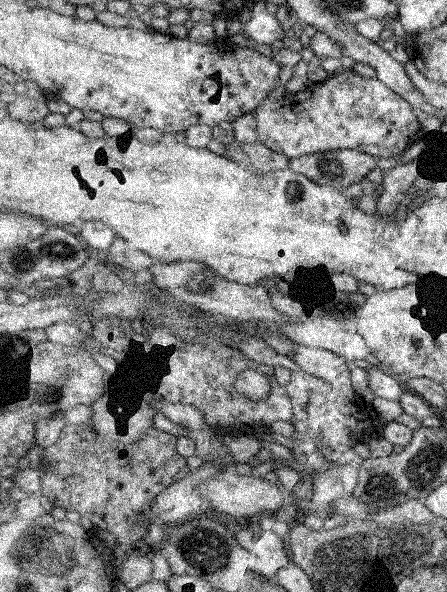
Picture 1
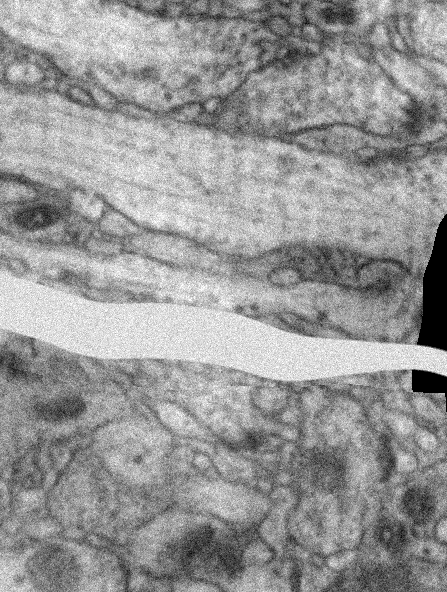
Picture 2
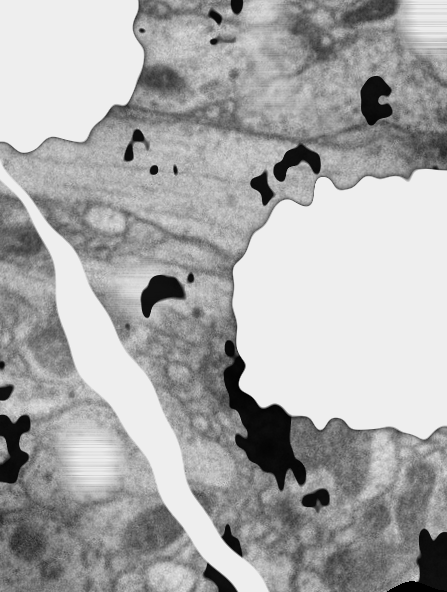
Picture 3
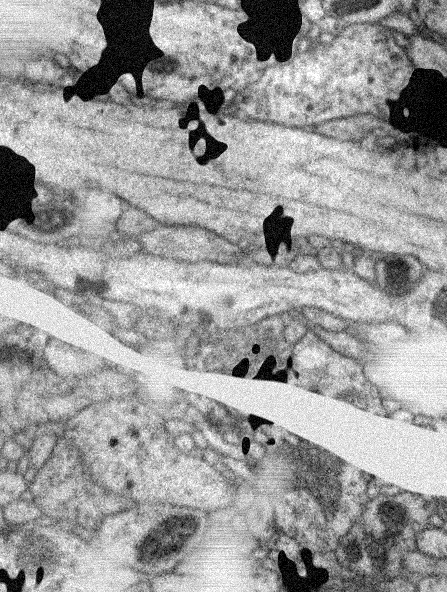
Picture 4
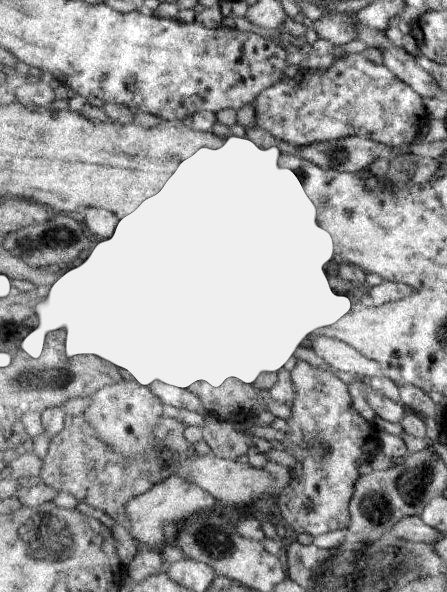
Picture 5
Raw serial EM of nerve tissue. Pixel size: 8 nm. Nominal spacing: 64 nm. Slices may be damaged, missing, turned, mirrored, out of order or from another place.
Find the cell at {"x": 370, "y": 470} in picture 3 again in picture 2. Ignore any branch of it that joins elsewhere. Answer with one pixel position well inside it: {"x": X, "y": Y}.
{"x": 337, "y": 462}

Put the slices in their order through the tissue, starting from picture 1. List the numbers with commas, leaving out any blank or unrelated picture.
1, 5, 2, 4, 3

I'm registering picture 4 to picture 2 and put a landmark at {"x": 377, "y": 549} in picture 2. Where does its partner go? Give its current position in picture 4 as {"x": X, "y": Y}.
{"x": 359, "y": 553}

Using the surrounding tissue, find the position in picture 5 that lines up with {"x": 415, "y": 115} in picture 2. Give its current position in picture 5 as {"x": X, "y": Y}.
{"x": 428, "y": 123}

